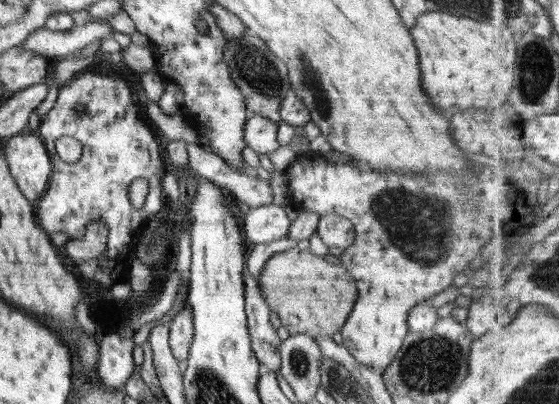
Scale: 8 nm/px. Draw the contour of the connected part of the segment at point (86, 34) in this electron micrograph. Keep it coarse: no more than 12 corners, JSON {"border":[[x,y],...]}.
{"border":[[92,19],[67,31],[45,26],[19,47],[49,59],[77,54],[112,36]]}

